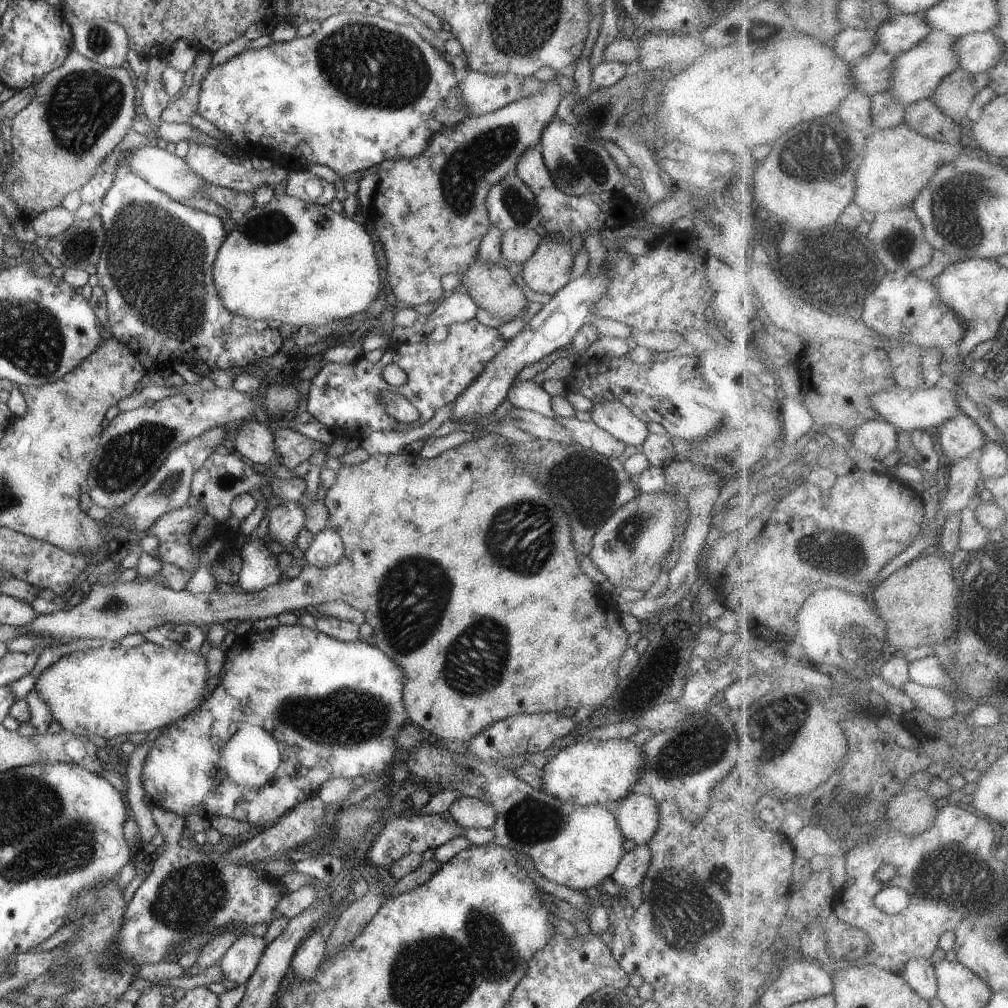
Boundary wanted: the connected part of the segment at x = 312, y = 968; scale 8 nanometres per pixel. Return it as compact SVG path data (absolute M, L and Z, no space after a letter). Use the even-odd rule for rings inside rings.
M319 930L306 937L291 958L290 968L295 976L304 981L312 981L319 964L325 958L325 950L325 940Z

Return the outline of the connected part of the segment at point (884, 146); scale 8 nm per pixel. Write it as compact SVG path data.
M906 125L892 129L877 129L870 133L869 144L865 164L857 174L859 190L855 199L866 211L874 214L890 213L891 211L902 211L912 207L922 195L922 192L932 183L936 174L946 165L955 162L960 156L967 152L964 144L948 143L929 138L922 135L920 131L912 126Z

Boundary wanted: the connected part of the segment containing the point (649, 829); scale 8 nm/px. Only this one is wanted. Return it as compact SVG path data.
M633 791L618 803L616 822L624 838L647 845L658 828L659 804L652 796Z

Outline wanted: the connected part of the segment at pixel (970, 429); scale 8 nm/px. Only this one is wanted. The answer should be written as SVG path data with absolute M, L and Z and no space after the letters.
M960 414L956 419L940 426L940 440L944 452L954 462L970 457L976 450L984 450L986 436L978 422L968 414Z

